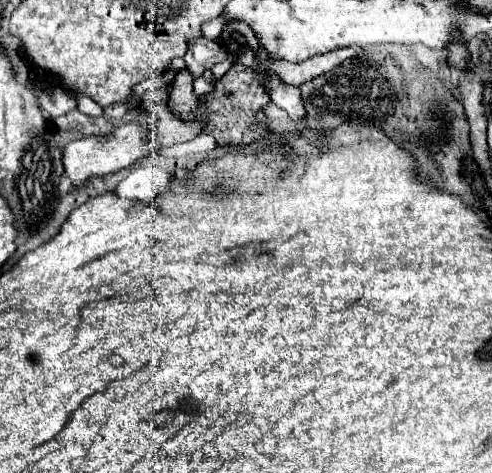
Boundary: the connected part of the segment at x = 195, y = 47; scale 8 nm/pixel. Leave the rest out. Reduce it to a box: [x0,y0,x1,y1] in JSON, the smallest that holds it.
[184,39,228,79]

